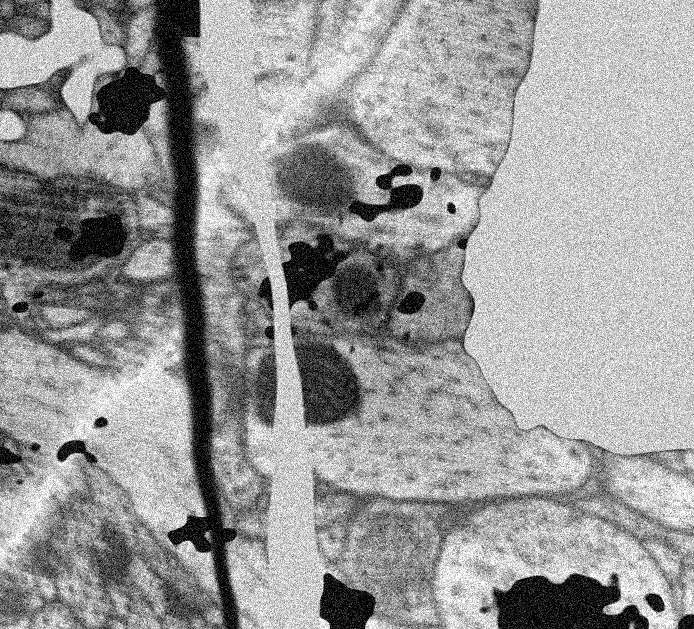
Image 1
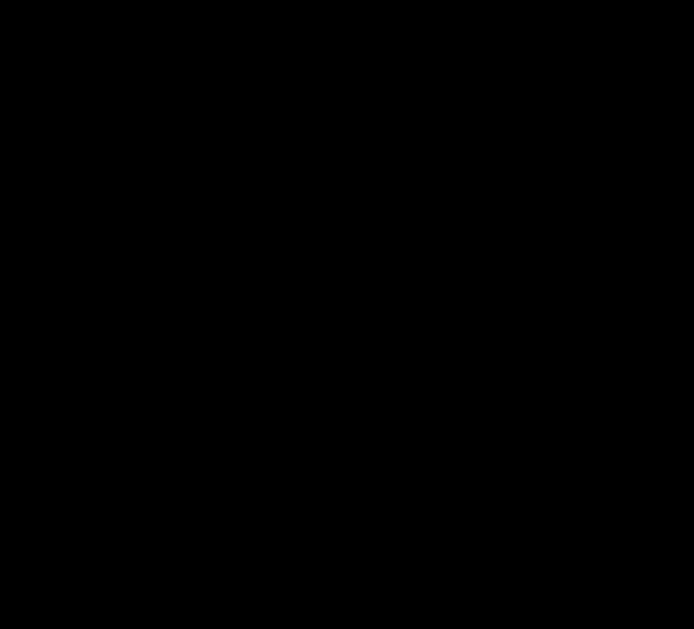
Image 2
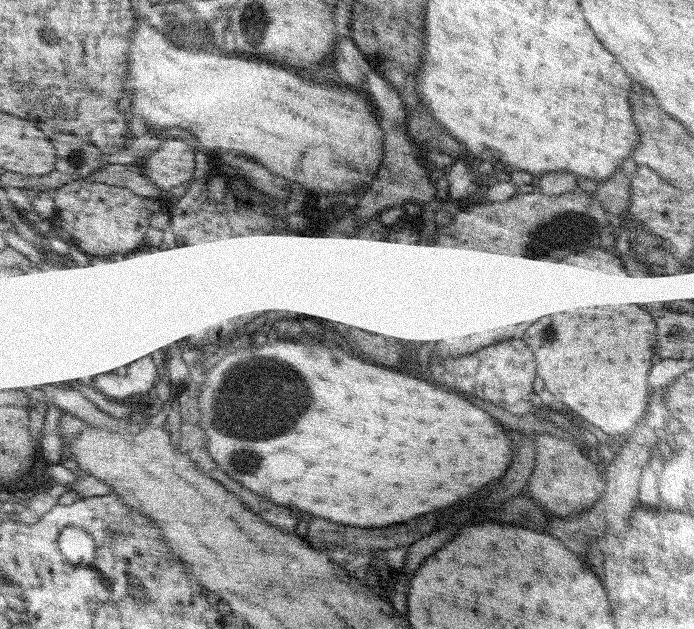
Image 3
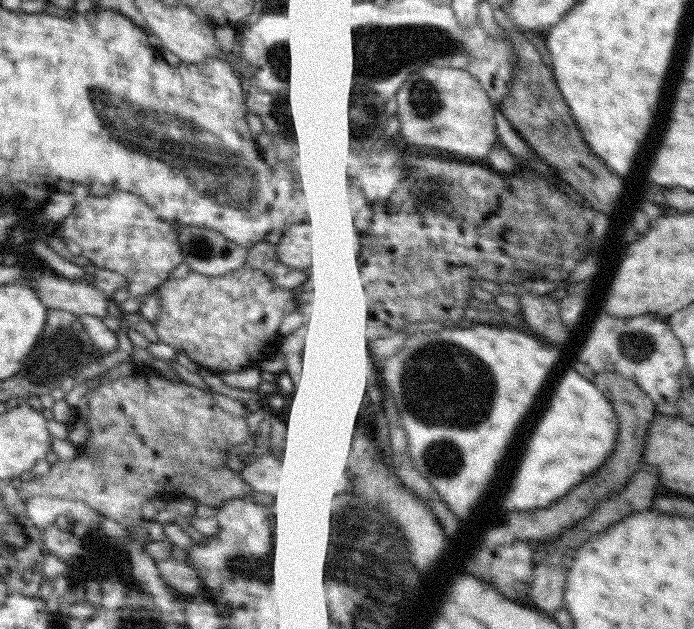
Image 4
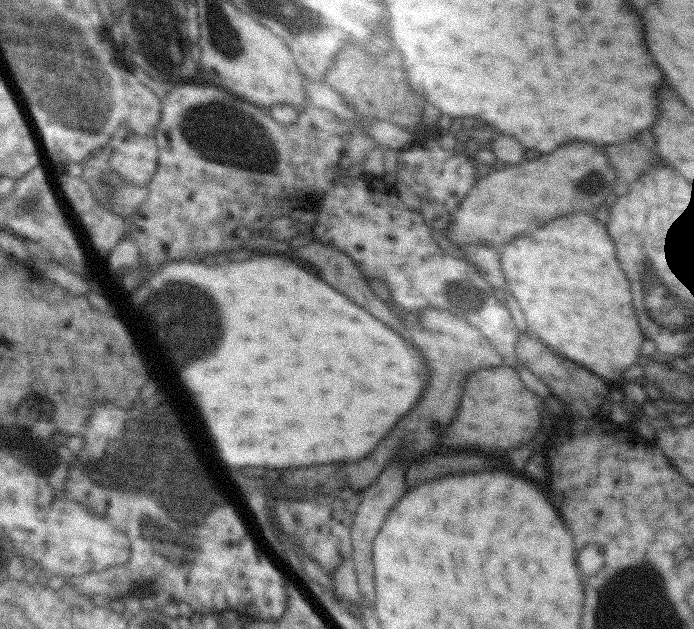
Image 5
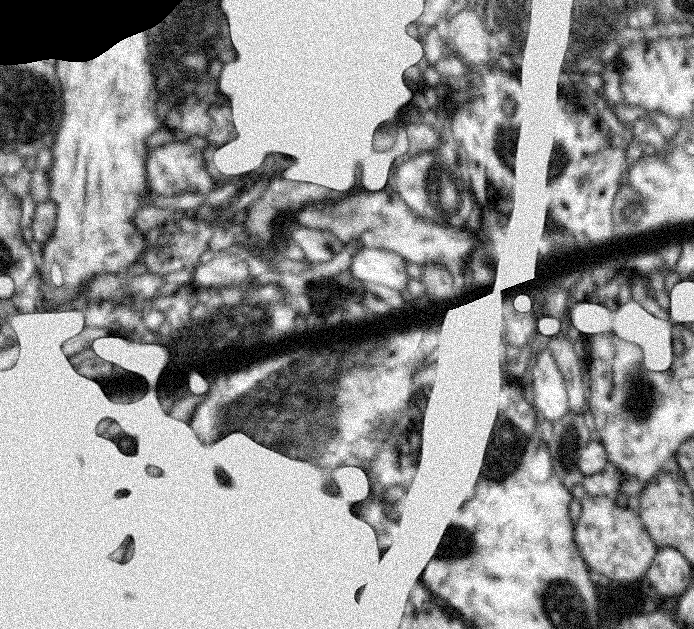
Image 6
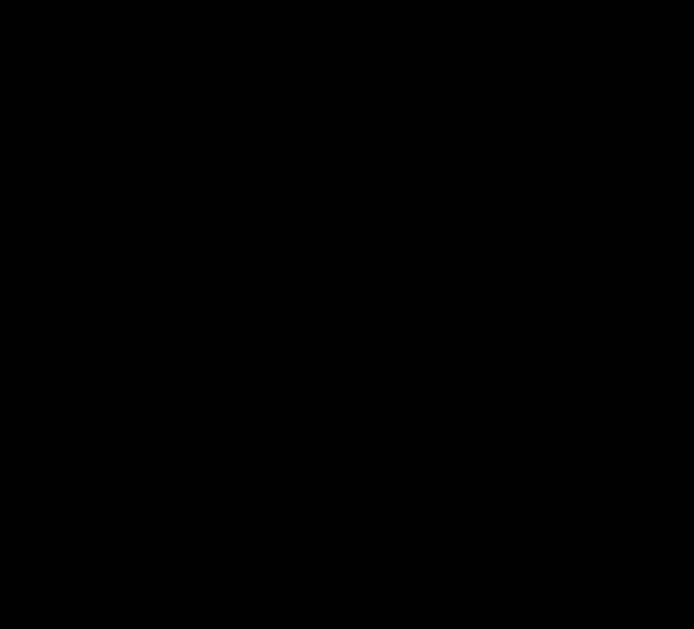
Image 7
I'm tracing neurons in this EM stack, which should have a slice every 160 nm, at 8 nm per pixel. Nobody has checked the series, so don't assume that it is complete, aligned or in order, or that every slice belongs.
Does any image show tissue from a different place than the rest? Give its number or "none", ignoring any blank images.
6

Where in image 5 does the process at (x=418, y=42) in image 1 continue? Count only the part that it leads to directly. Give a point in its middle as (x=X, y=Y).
(x=513, y=23)

